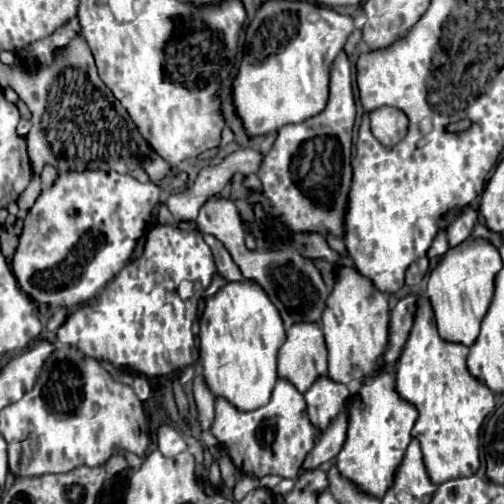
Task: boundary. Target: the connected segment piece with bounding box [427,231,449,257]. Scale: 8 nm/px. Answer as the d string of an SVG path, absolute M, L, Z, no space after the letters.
M441 231L441 233L435 237L433 245L429 247L427 255L429 255L429 257L439 257L439 253L445 253L447 249L449 249L449 245L447 245L447 235L445 235L445 231Z

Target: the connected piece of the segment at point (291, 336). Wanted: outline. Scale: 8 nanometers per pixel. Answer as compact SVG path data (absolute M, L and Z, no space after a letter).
M297 323L287 329L287 341L279 349L277 373L293 383L299 393L327 375L327 349L317 323Z

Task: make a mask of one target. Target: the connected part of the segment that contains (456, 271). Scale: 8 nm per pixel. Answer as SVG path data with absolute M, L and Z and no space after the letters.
M485 239L463 241L443 255L441 263L431 271L427 285L427 297L431 301L441 339L467 347L477 341L481 321L493 299L495 275L501 271L501 267L503 261L499 251Z

